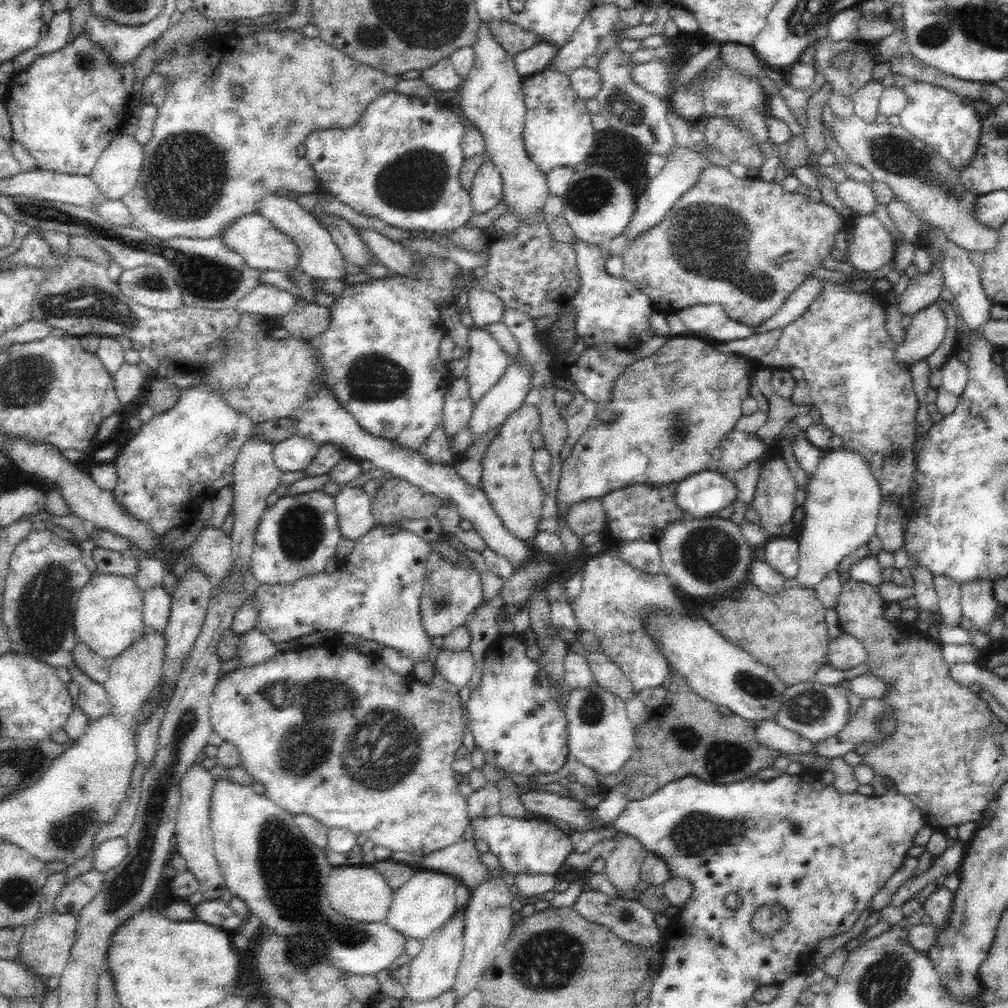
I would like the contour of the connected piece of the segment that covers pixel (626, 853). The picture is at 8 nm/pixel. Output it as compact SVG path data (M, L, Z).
M629 836L618 843L612 852L606 854L604 874L614 888L624 893L634 891L641 881L641 867L647 858L647 851L634 837Z

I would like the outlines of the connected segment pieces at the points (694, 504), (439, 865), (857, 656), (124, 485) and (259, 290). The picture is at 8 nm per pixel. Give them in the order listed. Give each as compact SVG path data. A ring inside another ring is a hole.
M709 467L676 484L677 505L687 516L696 519L714 517L721 508L737 500L736 484L732 478Z
M477 839L460 840L450 844L442 850L424 856L421 864L414 864L414 868L432 869L454 878L460 877L462 884L469 890L486 883L491 878L491 871L480 862L480 852L476 849Z
M842 633L827 644L826 664L838 670L854 668L865 662L867 652L860 641L849 634Z
M206 385L183 389L171 410L154 415L119 448L112 461L118 476L117 486L111 490L114 498L130 516L147 524L158 539L172 528L188 526L191 519L198 517L198 504L204 498L232 484L237 454L250 438L254 425L248 416L232 411L222 397Z
M262 283L243 296L234 307L238 314L256 313L274 318L290 312L295 303L292 293Z

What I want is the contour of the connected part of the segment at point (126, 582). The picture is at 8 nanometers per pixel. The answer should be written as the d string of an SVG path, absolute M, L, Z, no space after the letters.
M96 573L80 592L74 612L76 638L100 656L113 659L143 635L143 592L132 577Z

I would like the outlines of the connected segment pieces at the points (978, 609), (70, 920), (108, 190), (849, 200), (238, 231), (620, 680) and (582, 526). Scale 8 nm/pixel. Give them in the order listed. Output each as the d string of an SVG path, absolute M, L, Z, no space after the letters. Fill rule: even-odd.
M974 579L961 584L962 618L971 621L974 629L982 634L989 635L998 605L994 596L993 580Z
M50 912L39 913L32 922L23 925L23 935L18 943L22 964L36 969L35 974L47 980L55 981L60 978L74 946L76 923L76 915Z
M122 132L102 151L89 177L105 198L121 200L138 182L143 160L143 146Z
M847 178L836 183L837 198L853 210L857 215L872 215L880 205L875 199L871 185Z
M252 213L233 220L219 236L230 250L242 256L250 268L289 272L299 266L299 248L283 232L260 213Z
M588 654L587 661L593 674L593 680L600 683L604 689L608 689L610 693L620 697L622 701L626 702L636 693L630 679L626 678L624 672L608 655L606 658L600 658L600 654Z
M586 499L573 504L565 514L565 522L573 532L582 538L591 532L604 532L607 516L601 499Z

